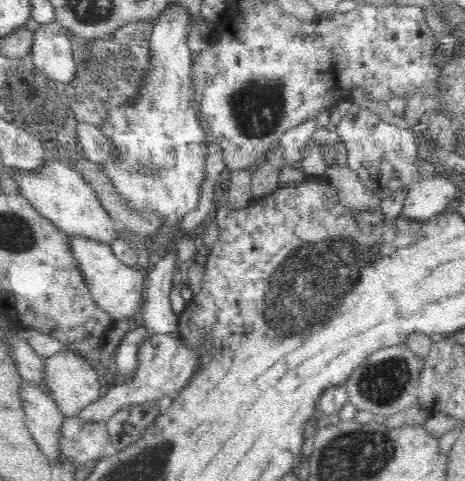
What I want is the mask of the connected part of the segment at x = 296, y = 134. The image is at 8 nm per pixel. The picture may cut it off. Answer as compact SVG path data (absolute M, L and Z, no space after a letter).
M308 118L298 126L287 130L280 137L278 146L282 147L283 157L288 165L302 158L305 146L308 146L308 142L312 140L312 136L318 128L316 124L316 118Z

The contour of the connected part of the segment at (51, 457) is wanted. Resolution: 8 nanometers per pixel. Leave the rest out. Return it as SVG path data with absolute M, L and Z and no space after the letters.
M25 383L20 386L18 393L24 405L26 426L39 450L45 454L51 465L59 465L60 426L64 422L64 414L44 388Z

